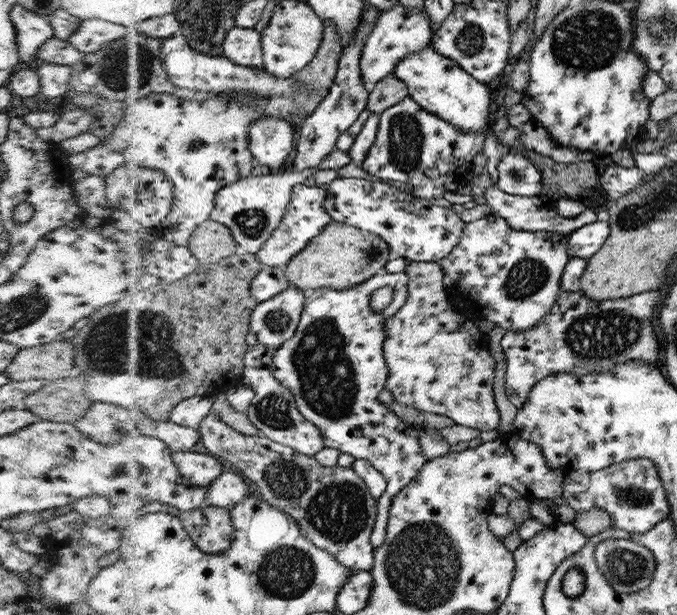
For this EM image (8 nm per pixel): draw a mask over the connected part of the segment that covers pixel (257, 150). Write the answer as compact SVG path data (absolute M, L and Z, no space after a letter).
M266 117L251 124L251 150L260 164L277 171L288 162L296 148L299 126L277 117Z

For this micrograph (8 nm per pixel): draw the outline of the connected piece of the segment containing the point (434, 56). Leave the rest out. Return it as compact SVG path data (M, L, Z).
M426 47L423 51L404 56L393 73L407 84L412 100L423 105L428 112L456 125L462 132L488 132L490 116L490 90L482 81L460 68L456 61L441 55L436 49Z

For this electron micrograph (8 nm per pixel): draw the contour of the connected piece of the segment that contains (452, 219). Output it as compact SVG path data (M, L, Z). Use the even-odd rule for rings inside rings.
M339 177L323 187L328 193L325 205L334 222L373 232L387 241L393 256L410 261L440 262L452 252L462 236L465 222L456 208L437 206L412 193L402 192L389 183Z

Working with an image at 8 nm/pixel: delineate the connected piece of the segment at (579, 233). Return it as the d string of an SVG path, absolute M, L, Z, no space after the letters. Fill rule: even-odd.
M596 221L578 228L567 234L567 249L570 256L582 259L590 259L600 250L611 234L611 225L607 221Z

